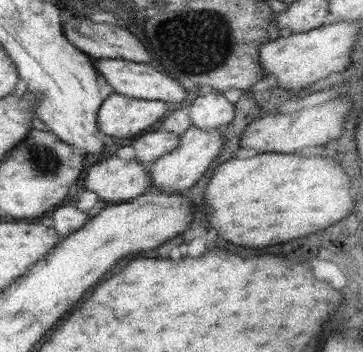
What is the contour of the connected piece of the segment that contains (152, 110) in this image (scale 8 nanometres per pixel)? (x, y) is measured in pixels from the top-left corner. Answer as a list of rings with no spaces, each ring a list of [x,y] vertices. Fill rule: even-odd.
[[[111,93],[96,112],[98,133],[125,139],[135,137],[155,124],[165,114],[167,106],[160,100],[137,100]]]

